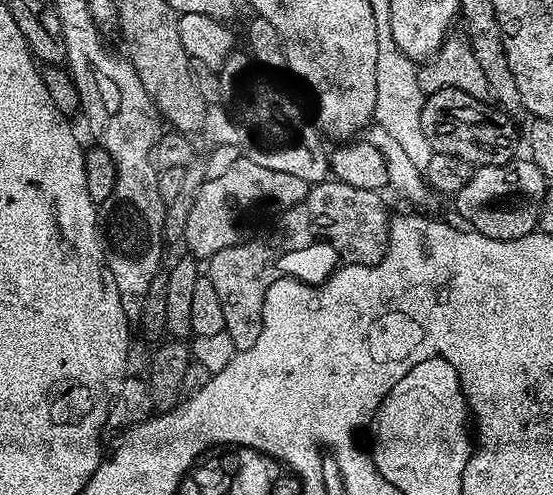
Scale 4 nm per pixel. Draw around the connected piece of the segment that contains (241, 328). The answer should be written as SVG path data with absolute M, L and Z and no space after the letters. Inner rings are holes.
M327 178L320 184L311 187L309 194L296 206L277 217L278 229L271 240L243 239L241 244L232 246L228 250L220 250L220 254L210 257L208 261L208 275L212 286L216 286L216 295L220 298L220 306L224 306L224 326L226 333L232 338L235 349L239 352L248 350L256 342L262 329L262 311L266 292L273 286L279 275L278 263L282 256L294 252L299 248L306 252L318 244L318 256L322 260L334 260L339 256L342 264L375 264L386 256L386 247L390 241L391 213L386 213L386 204L381 195L372 190L360 190L360 186L348 186L344 182Z

